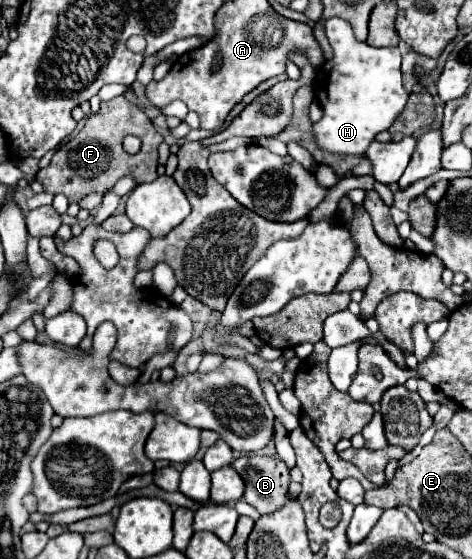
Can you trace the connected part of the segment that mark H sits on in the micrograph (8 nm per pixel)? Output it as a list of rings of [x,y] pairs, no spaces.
[[[339,17],[325,21],[325,33],[333,47],[333,59],[319,67],[313,83],[315,97],[323,109],[321,121],[313,123],[315,143],[333,155],[363,155],[375,135],[387,131],[407,103],[407,91],[401,81],[401,51],[399,47],[377,49],[357,41],[349,23]]]

